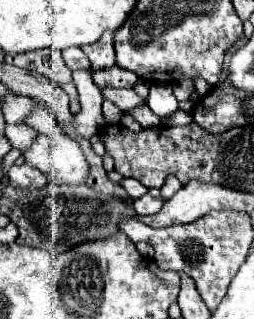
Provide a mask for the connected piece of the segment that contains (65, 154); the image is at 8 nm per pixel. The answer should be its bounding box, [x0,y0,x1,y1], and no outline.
[24,106,88,186]

